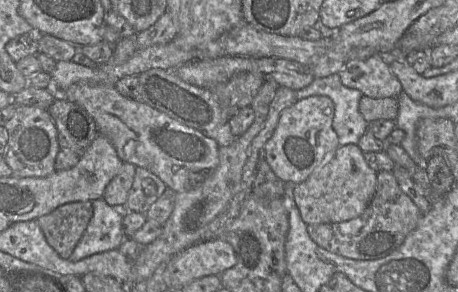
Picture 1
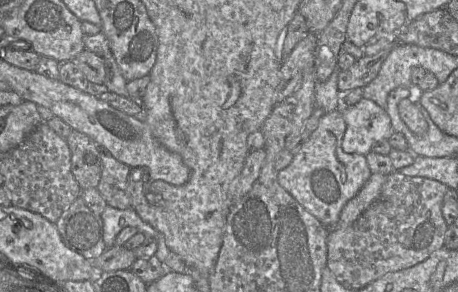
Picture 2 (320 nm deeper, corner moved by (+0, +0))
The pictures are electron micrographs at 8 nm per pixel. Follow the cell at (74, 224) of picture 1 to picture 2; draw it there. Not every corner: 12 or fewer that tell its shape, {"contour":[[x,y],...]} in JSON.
{"contour":[[78,197],[55,222],[65,245],[94,261],[102,217]]}

